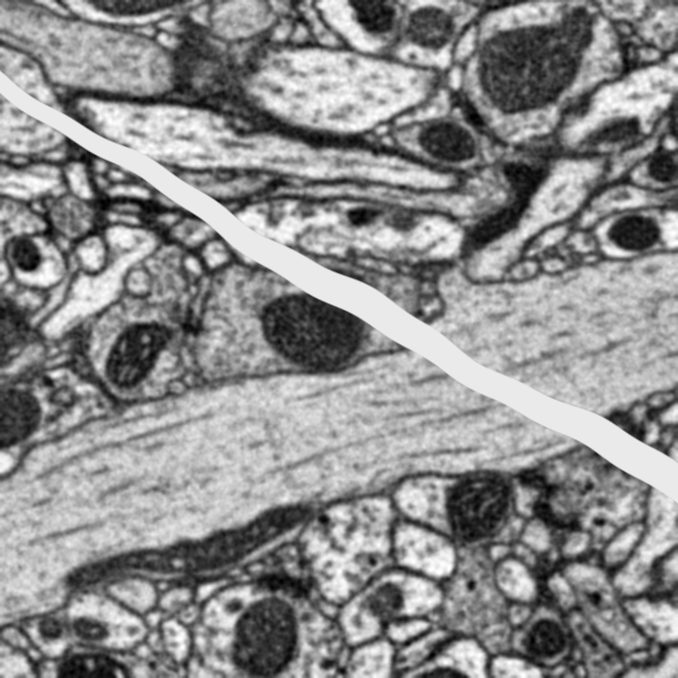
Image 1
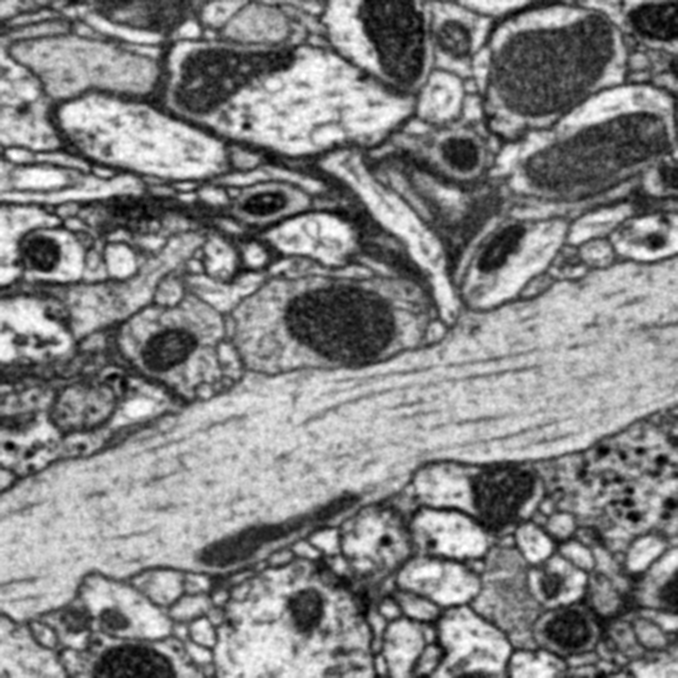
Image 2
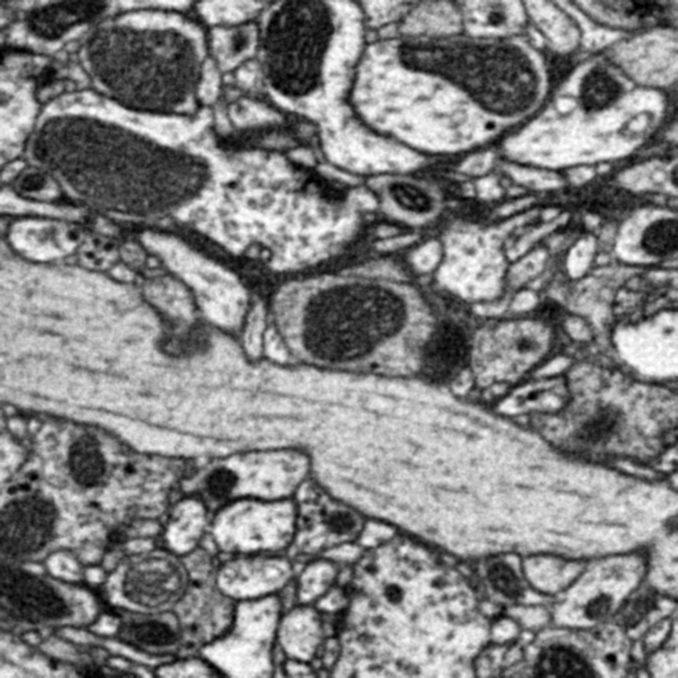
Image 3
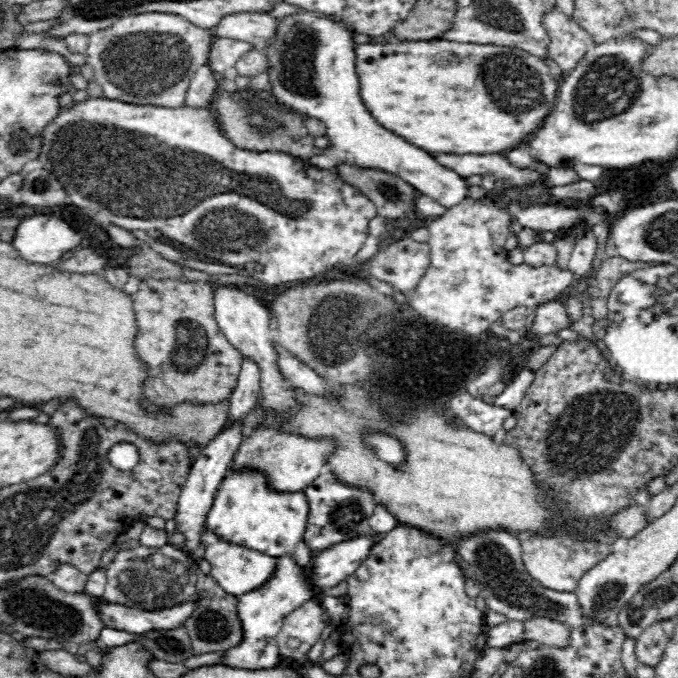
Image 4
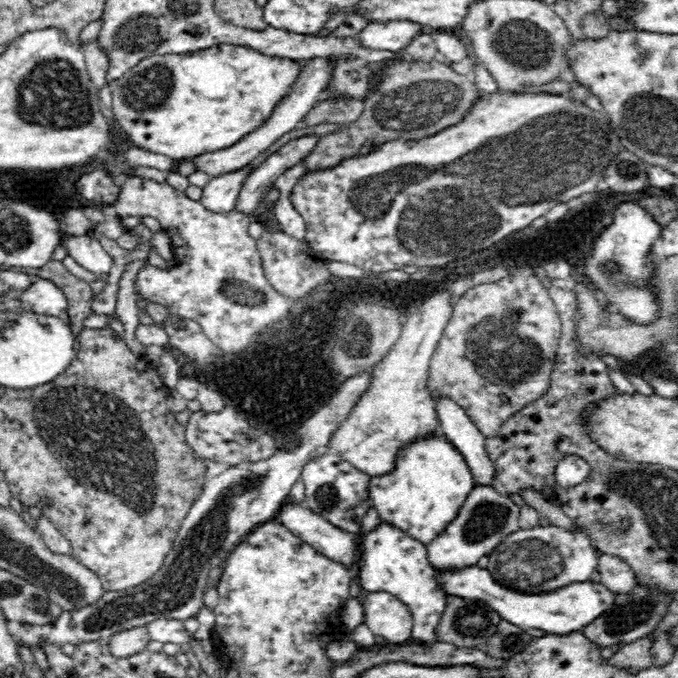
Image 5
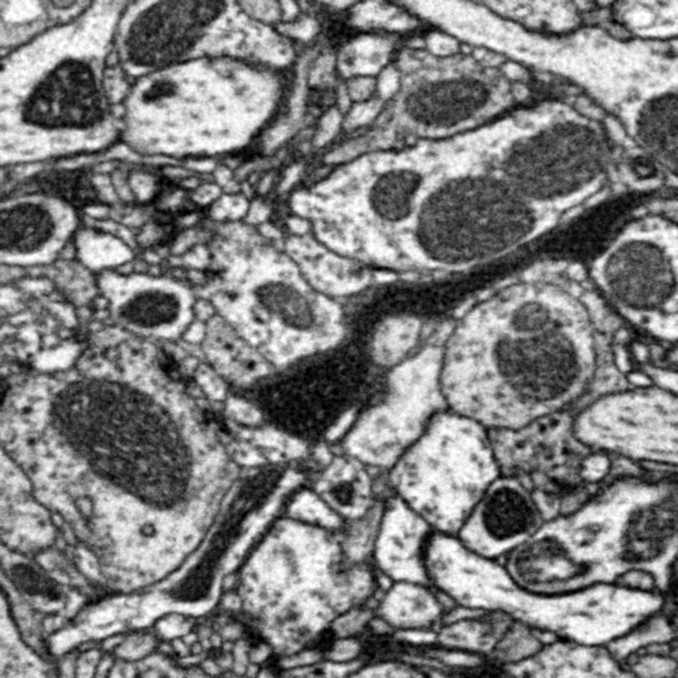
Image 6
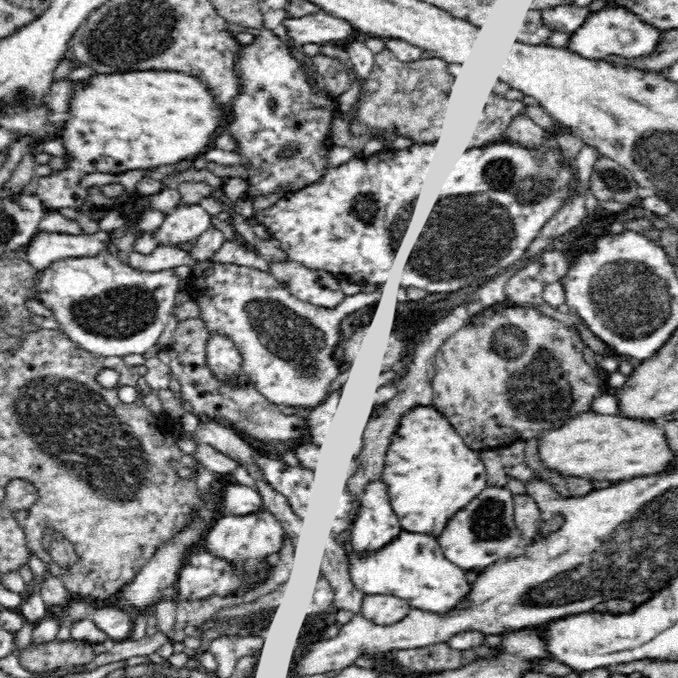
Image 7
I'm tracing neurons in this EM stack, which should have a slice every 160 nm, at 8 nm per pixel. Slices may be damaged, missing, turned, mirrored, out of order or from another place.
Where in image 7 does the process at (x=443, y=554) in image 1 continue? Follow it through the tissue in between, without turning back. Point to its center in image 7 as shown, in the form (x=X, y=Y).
(x=433, y=475)

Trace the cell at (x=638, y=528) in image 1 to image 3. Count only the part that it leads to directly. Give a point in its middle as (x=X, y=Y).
(x=61, y=565)

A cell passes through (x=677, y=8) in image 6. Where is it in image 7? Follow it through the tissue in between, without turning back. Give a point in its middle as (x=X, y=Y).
(x=614, y=32)

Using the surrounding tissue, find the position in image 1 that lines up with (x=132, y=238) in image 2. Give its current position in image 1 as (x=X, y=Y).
(x=108, y=239)

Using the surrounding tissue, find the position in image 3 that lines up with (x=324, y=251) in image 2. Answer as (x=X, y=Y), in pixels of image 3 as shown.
(x=374, y=248)

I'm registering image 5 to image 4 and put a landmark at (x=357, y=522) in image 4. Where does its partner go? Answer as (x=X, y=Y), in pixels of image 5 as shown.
(x=329, y=515)

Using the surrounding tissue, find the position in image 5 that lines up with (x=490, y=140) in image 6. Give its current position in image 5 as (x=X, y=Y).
(x=465, y=142)

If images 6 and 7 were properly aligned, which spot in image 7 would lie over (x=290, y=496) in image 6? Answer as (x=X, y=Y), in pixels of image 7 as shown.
(x=246, y=499)

